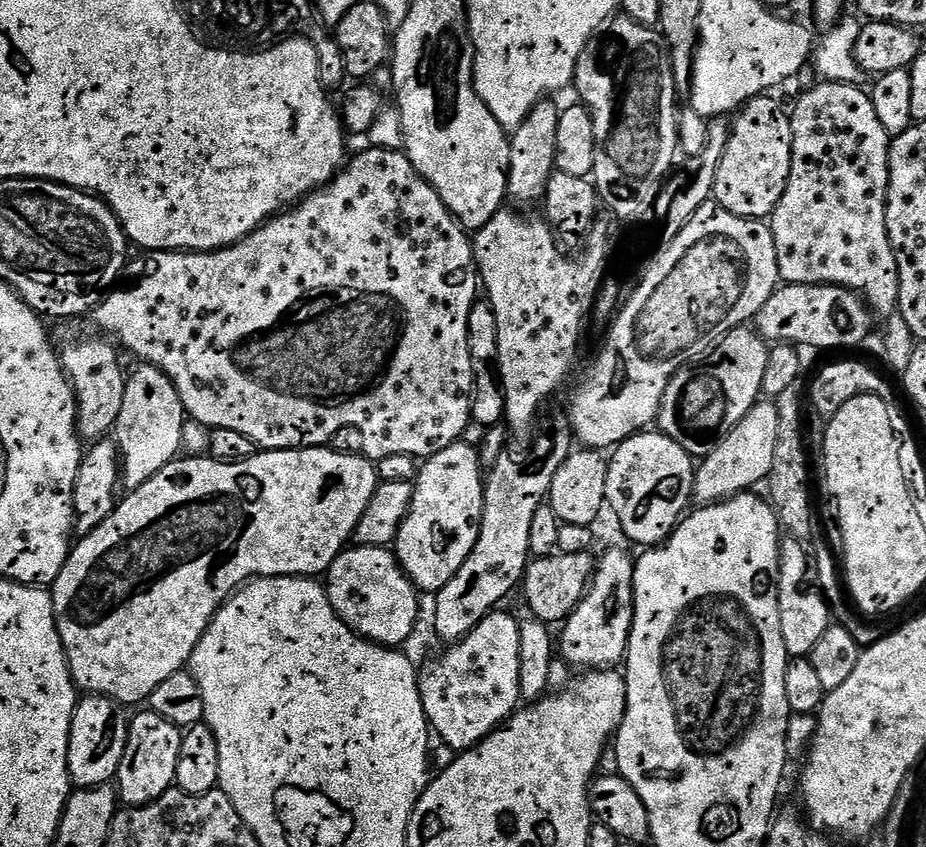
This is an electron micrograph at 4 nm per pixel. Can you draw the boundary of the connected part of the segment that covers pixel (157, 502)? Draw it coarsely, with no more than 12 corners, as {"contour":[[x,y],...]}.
{"contour":[[170,461],[50,585],[72,681],[143,705],[233,592],[323,577],[377,465]]}

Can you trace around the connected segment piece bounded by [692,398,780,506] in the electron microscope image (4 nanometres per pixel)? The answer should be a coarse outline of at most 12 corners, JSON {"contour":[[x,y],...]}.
{"contour":[[756,405],[699,461],[692,495],[718,504],[763,485],[780,409]]}

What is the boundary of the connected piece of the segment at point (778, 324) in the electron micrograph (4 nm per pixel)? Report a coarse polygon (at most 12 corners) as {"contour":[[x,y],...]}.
{"contour":[[784,284],[754,317],[765,340],[852,348],[873,317],[832,284]]}

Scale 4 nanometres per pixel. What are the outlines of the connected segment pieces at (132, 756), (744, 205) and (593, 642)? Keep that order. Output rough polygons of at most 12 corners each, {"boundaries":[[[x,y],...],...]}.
{"boundaries":[[[151,710],[131,717],[115,778],[140,808],[175,785],[184,732]],[[768,94],[739,109],[715,203],[771,217],[790,178],[792,117]],[[599,557],[558,652],[579,670],[627,657],[633,557]]]}

